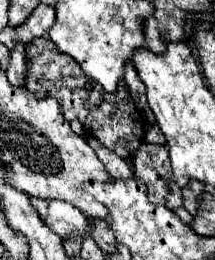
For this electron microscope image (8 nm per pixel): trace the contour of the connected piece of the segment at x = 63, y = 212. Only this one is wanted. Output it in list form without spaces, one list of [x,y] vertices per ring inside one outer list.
[[[29,196],[29,202],[37,210],[39,218],[61,238],[67,238],[73,232],[79,232],[81,236],[89,236],[89,230],[91,230],[89,220],[91,218],[81,214],[69,202],[41,200],[41,198],[33,198],[33,196]]]

